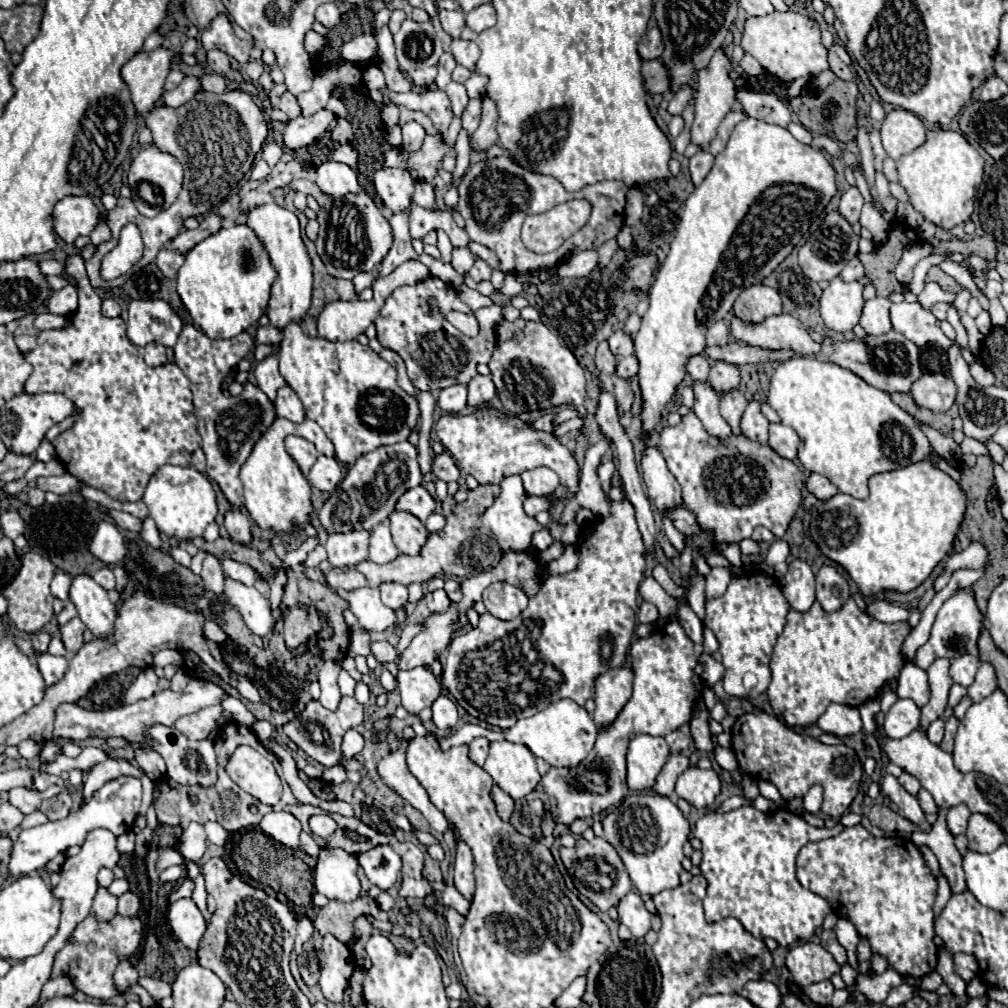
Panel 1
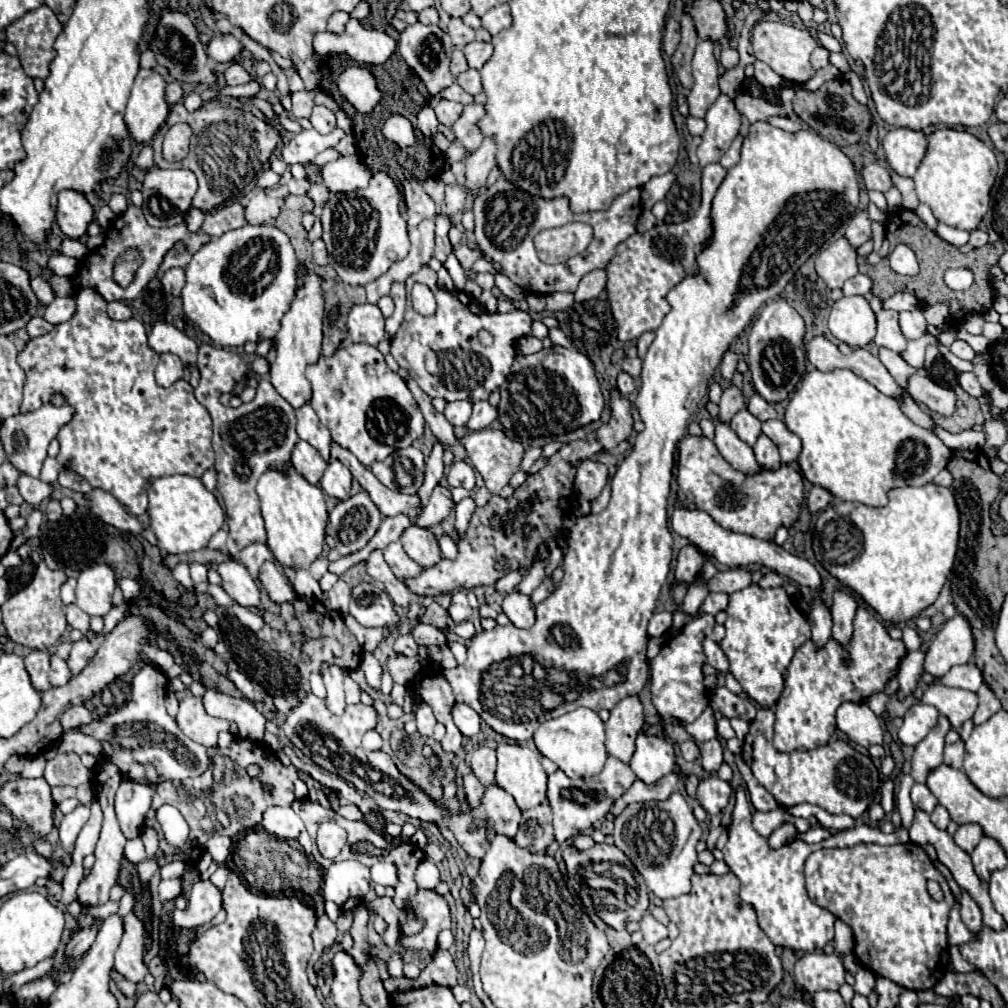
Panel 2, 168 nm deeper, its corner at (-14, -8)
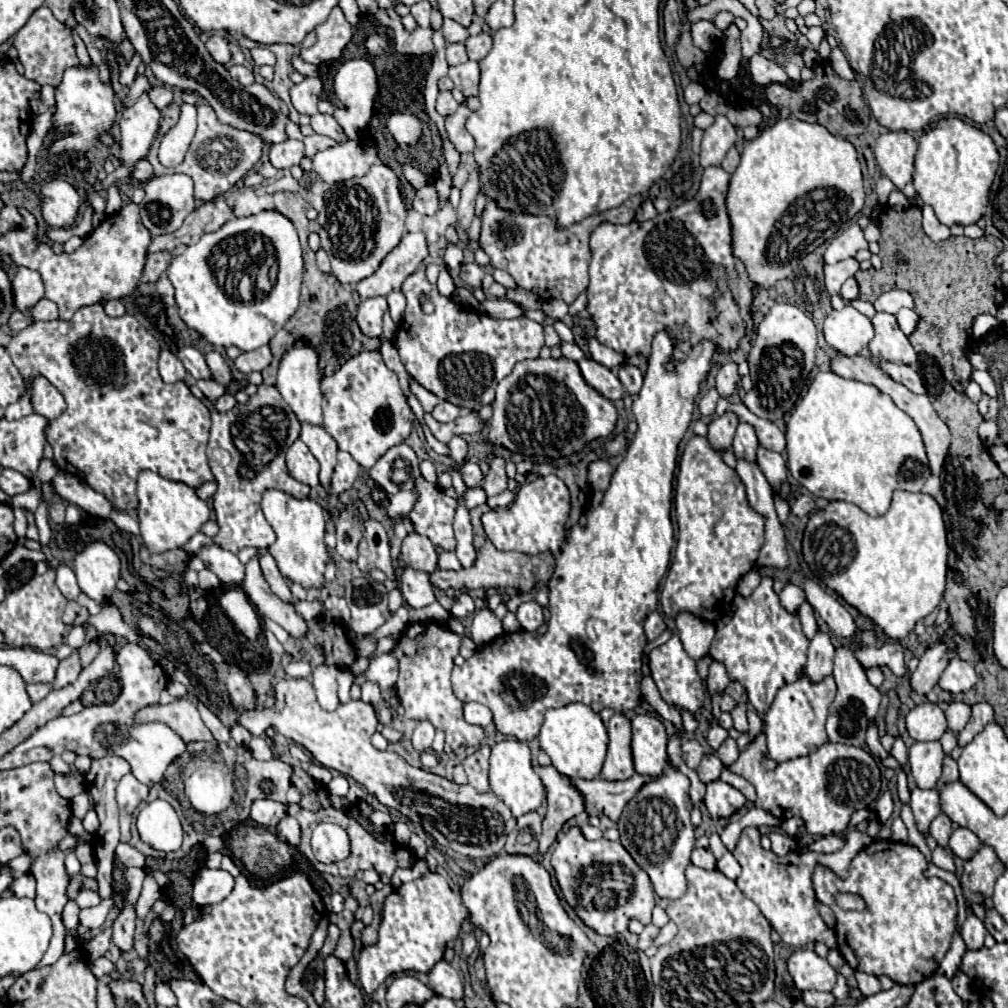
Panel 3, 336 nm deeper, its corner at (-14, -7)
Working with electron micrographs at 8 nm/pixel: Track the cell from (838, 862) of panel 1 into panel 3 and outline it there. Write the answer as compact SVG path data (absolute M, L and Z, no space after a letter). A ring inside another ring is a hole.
M876 839L864 847L850 865L848 879L836 877L826 867L814 871L816 897L836 915L838 951L854 971L888 975L894 983L920 983L936 973L940 961L950 949L956 929L958 903L950 883L940 877L928 877L928 859L906 843ZM834 891L860 893L868 909L864 913L844 911L832 897Z

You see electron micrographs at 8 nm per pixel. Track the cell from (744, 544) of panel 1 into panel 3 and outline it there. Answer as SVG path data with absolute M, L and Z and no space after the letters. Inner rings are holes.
M808 579L804 583L804 591L806 591L808 603L826 621L830 633L834 633L840 639L854 639L858 627L856 627L852 615L832 595L828 595L818 583L808 581Z

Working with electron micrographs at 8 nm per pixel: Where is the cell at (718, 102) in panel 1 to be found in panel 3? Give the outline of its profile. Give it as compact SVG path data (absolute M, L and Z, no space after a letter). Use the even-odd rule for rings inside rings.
M716 115L716 123L704 131L700 151L702 167L718 167L734 143L736 127L724 115Z

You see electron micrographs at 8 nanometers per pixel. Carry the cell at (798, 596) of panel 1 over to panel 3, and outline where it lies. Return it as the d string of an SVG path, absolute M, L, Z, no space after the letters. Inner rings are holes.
M818 631L816 637L810 641L808 647L808 663L806 663L806 677L812 683L820 683L824 677L832 675L834 663L834 645L828 633Z

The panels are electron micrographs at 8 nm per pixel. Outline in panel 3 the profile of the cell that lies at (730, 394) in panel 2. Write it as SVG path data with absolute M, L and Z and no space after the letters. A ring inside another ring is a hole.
M728 411L722 417L714 417L712 423L708 425L708 435L706 435L712 449L716 449L716 451L730 449L736 427L738 427L738 419L736 419L736 415L732 411Z

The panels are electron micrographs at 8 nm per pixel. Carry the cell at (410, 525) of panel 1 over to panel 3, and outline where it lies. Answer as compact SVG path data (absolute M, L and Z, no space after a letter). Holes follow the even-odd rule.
M408 533L408 537L402 541L402 561L404 565L424 571L424 573L434 573L436 571L436 561L438 553L430 539L418 533Z

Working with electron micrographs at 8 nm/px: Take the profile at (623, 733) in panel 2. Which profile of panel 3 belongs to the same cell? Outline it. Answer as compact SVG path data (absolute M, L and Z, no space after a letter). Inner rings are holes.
M616 713L608 721L608 755L602 767L602 779L624 781L634 775L634 761L630 751L630 723L622 713Z

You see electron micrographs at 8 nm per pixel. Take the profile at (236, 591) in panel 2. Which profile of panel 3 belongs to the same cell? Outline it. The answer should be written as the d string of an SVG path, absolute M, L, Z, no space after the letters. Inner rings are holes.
M206 545L206 547L200 547L196 555L204 561L204 565L210 571L214 571L220 577L222 583L226 583L226 585L242 583L244 565L240 563L240 559L234 553L222 549L218 545Z

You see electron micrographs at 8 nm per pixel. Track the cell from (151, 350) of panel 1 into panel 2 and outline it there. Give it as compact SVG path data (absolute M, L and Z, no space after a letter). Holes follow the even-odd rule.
M160 354L160 362L156 368L156 382L164 388L174 384L184 376L184 364L174 354Z

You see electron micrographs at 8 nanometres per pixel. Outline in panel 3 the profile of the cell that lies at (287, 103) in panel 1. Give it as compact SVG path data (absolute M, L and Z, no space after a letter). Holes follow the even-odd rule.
M306 77L302 83L294 85L290 89L290 97L292 97L292 105L298 113L304 115L314 115L318 113L318 97L322 91L322 81L318 77Z

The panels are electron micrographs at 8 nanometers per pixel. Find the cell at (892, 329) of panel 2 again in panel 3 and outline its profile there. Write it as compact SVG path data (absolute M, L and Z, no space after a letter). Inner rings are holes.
M876 313L872 317L874 339L868 343L868 349L878 361L894 361L914 365L918 361L916 351L912 349L908 337L900 331L896 317L888 313Z

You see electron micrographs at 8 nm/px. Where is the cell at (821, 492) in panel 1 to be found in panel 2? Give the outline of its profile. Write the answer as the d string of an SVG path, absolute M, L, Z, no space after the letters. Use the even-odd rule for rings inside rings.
M812 486L810 494L808 494L808 510L810 510L810 512L820 512L820 510L824 510L832 500L834 500L834 496L832 496L826 488L822 488L822 486Z

